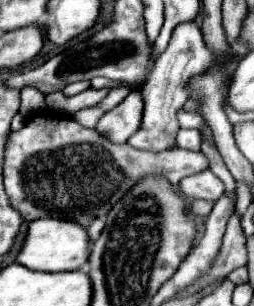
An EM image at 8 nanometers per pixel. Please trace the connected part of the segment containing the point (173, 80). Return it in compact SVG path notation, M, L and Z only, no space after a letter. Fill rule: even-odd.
M195 22L177 24L167 50L157 58L153 72L149 74L147 82L141 88L145 112L143 112L141 128L127 140L131 146L141 148L141 150L151 150L151 152L161 152L161 150L167 150L173 146L173 140L179 130L177 110L183 108L183 104L189 98L187 80L191 76L201 74L209 66L211 60L213 60L213 54L205 48L199 26Z

